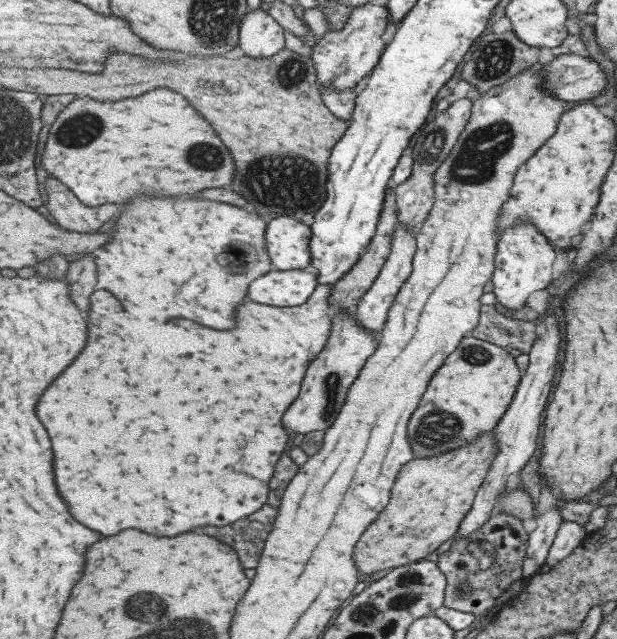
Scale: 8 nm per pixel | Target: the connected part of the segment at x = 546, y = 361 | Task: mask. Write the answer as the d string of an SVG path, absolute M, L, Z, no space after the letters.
M548 316L541 321L541 329L538 331L537 338L534 340L530 351L527 353L528 361L522 379L518 383L518 389L514 399L510 401L506 413L498 421L496 429L492 431L494 441L496 441L496 453L488 466L484 481L479 485L475 493L471 509L464 516L459 524L456 535L450 541L455 542L458 538L465 538L469 533L476 531L491 515L496 512L497 497L506 485L508 475L518 473L528 458L536 449L536 437L538 437L538 427L540 427L540 417L548 401L548 393L552 387L552 375L556 371L556 355L558 355L558 328L556 320Z

